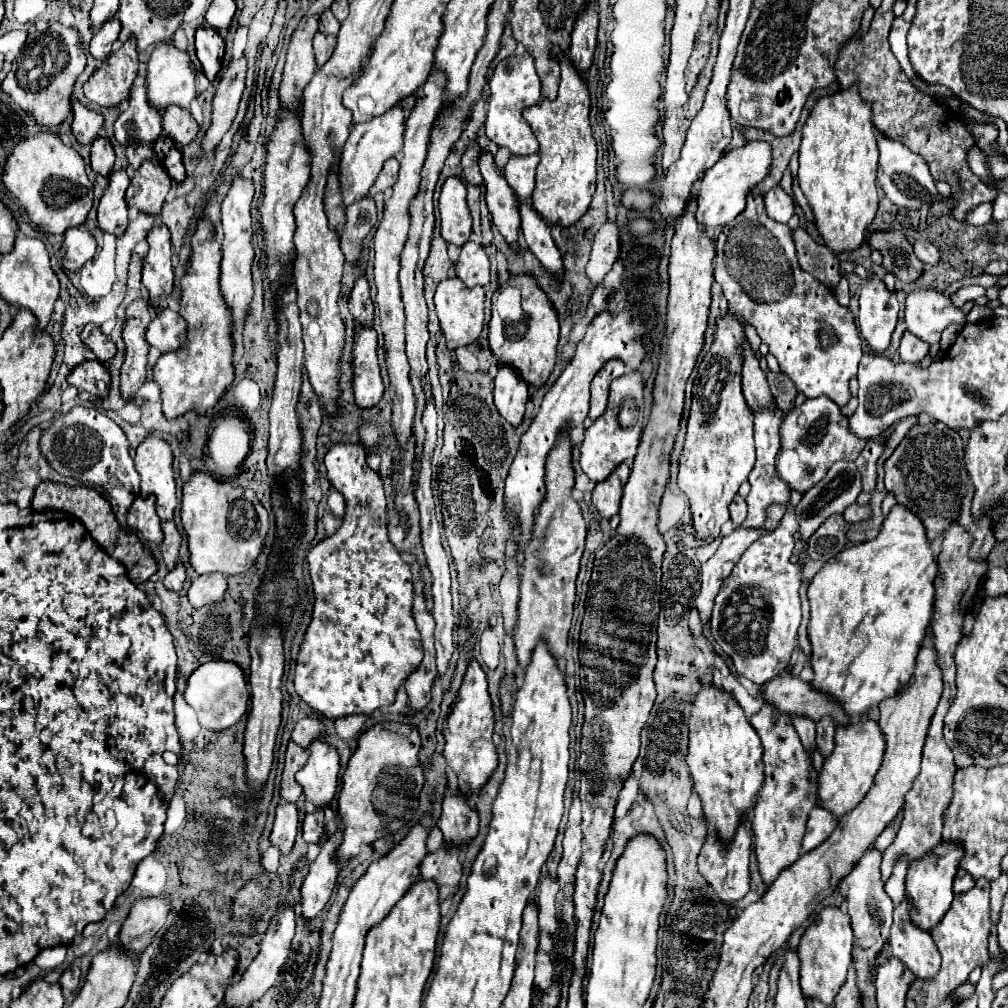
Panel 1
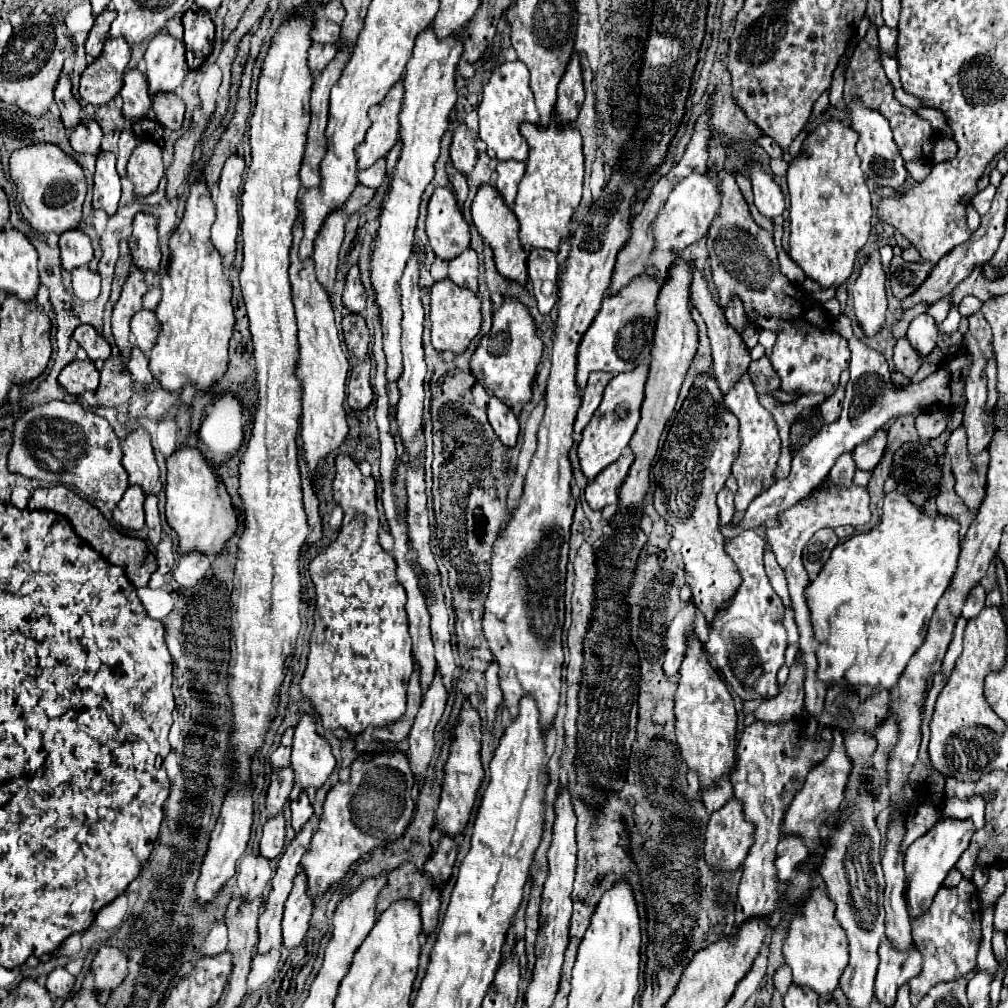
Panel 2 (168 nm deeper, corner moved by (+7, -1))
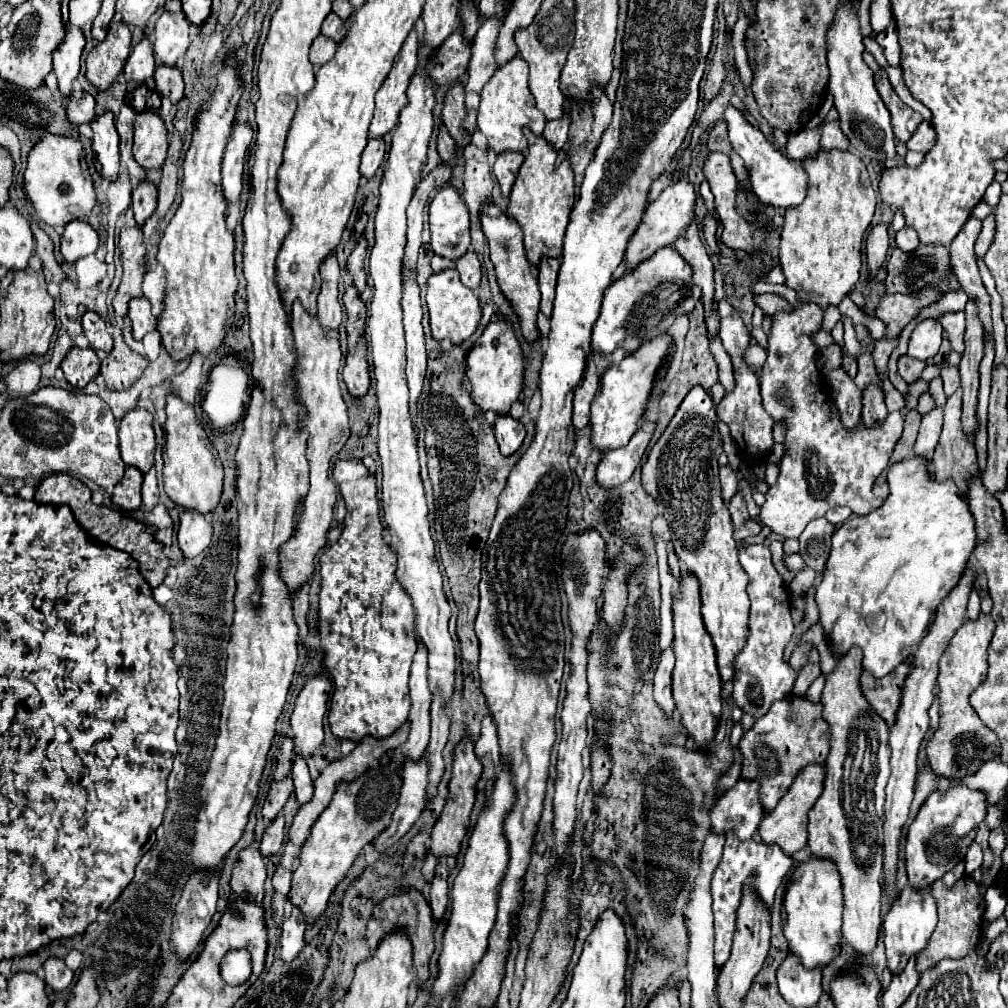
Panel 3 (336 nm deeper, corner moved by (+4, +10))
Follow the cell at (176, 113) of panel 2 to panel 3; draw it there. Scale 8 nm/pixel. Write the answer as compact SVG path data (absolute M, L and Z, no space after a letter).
M158 65L154 73L154 85L156 85L156 91L168 97L172 103L178 103L184 95L184 81L182 81L182 73L178 67L164 69L164 65Z

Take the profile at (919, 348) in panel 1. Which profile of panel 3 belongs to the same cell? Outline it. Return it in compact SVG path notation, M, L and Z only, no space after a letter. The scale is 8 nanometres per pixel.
M906 355L898 361L898 373L908 385L912 385L920 379L920 373L924 371L924 367L926 367L924 361L918 361L918 359L912 359L912 357L906 357Z

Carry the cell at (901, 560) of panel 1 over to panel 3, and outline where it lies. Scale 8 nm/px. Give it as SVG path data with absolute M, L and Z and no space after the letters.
M908 457L894 463L888 469L888 483L890 495L882 507L864 517L852 517L834 531L824 579L816 589L820 623L834 657L842 657L856 645L864 651L864 669L874 677L888 675L916 651L928 633L938 605L960 581L968 567L968 559L978 545L976 521L968 509L968 501L952 479L940 483L930 477L928 459Z

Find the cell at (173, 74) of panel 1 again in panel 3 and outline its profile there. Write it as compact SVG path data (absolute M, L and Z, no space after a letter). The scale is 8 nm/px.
M164 11L156 21L154 57L156 63L176 65L190 45L190 23L184 11Z

